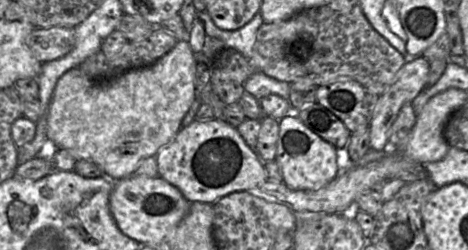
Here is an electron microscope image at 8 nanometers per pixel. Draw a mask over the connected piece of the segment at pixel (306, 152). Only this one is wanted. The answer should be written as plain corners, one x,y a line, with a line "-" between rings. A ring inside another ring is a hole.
285,116
279,120
276,162
283,175
283,183
294,190
317,190
338,175
337,148
304,125
299,117

